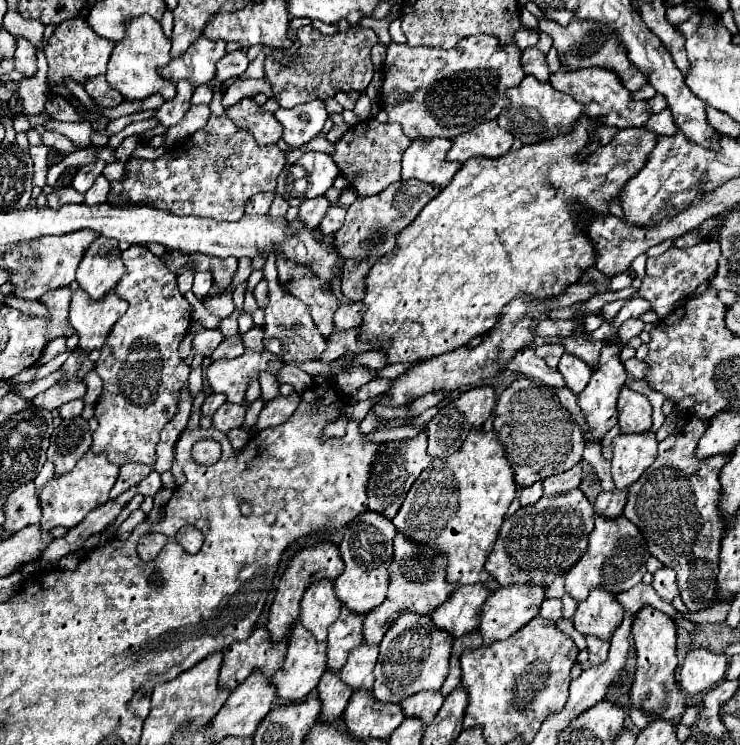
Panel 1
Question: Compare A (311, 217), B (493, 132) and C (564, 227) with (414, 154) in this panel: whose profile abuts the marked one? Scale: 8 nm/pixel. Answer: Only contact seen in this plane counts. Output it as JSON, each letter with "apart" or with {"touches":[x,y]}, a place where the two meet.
{"A":"apart","B":{"touches":[452,160]},"C":{"touches":[453,177]}}

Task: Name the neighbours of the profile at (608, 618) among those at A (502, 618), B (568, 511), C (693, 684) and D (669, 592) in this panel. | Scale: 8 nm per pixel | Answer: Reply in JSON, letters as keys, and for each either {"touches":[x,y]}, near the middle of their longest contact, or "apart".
{"A":"apart","B":"apart","C":"apart","D":"apart"}

